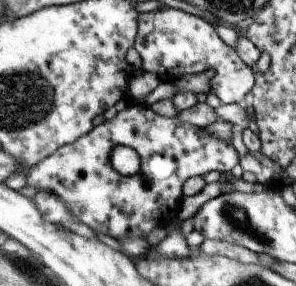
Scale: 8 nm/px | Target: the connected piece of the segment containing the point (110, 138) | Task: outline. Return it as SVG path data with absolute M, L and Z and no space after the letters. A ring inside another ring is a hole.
M130 103L126 109L118 112L115 118L107 119L103 124L93 127L89 134L79 138L77 142L64 144L57 152L33 166L25 184L29 188L35 188L35 192L45 191L58 197L81 223L99 234L105 234L115 240L123 236L147 238L155 227L166 227L179 219L185 197L183 185L189 178L203 177L213 170L230 173L237 164L240 164L240 158L232 142L219 140L207 130L181 122L175 117L160 116L147 104ZM115 146L129 146L139 154L141 168L137 174L121 176L111 166L111 152Z

